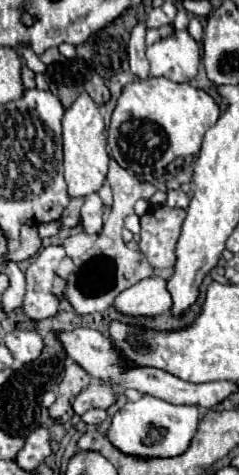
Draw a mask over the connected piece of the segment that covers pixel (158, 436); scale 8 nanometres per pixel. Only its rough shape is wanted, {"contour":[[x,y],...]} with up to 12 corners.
{"contour":[[143,396],[105,438],[123,454],[173,458],[195,436],[195,406]]}

